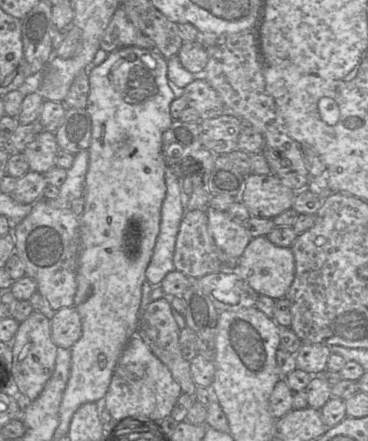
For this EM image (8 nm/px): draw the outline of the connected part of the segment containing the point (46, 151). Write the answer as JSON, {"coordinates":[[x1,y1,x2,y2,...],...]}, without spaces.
{"coordinates":[[42,131,25,147,22,153,29,164,29,171,44,174,55,166,58,150,55,133]]}

